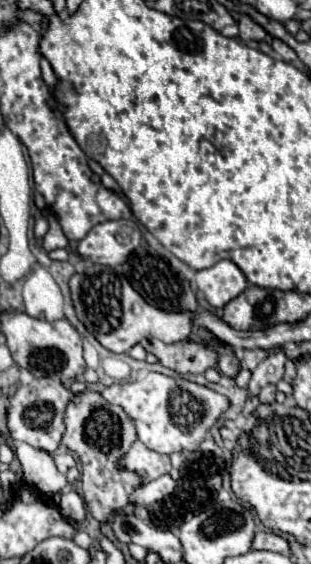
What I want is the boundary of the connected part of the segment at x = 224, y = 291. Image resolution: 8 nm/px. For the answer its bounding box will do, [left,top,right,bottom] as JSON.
[195,261,249,309]

